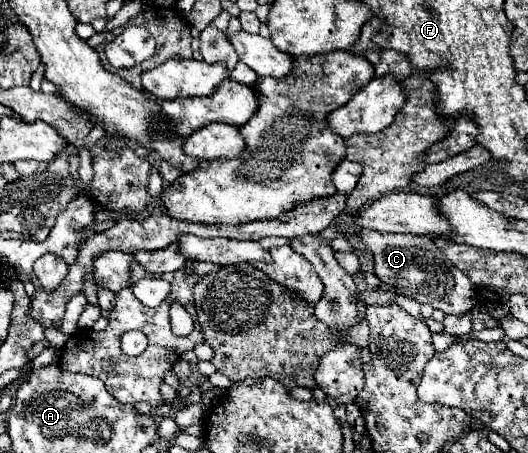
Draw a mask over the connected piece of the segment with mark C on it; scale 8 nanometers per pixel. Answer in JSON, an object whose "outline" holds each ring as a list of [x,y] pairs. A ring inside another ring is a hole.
{"outline":[[[363,230],[359,238],[375,256],[375,276],[395,294],[455,316],[471,312],[477,304],[471,280],[445,258],[433,238],[417,234],[381,234],[375,230]]]}

